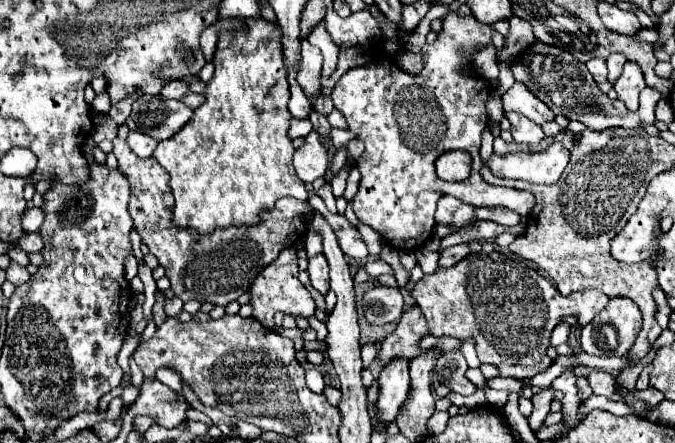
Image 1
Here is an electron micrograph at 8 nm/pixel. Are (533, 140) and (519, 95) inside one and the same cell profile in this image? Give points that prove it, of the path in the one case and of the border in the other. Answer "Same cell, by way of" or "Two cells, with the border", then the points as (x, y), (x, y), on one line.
Two cells, with the border (506, 113), (510, 113), (510, 111), (520, 112), (521, 114), (524, 114), (527, 118), (530, 118), (533, 122), (535, 122), (535, 124), (542, 126)

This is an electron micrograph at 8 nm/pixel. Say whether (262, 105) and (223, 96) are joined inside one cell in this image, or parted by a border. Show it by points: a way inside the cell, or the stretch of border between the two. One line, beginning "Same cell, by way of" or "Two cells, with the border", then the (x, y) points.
Same cell, by way of (257, 97), (246, 97), (227, 87)

